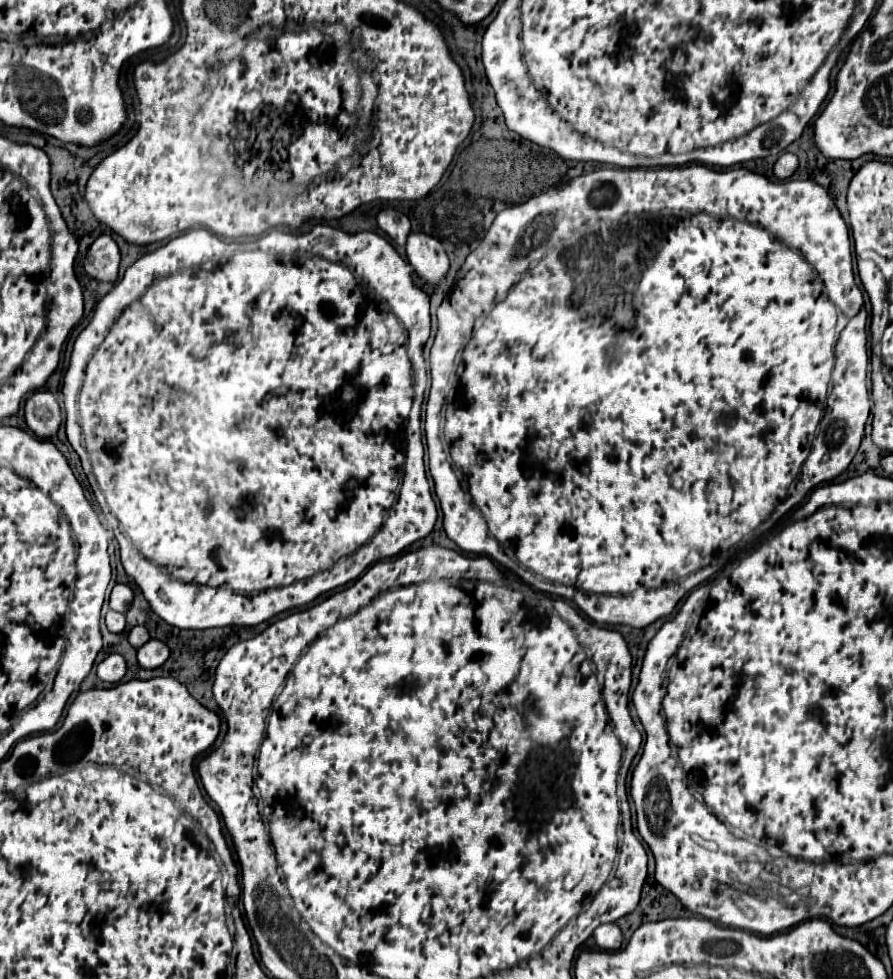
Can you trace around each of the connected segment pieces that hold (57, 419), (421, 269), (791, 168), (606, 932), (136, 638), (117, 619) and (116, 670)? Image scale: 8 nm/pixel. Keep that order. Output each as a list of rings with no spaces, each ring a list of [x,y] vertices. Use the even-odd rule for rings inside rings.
[[[44,390],[34,392],[26,400],[24,410],[26,410],[26,424],[38,438],[48,440],[58,434],[58,428],[62,424],[62,412],[54,394]]]
[[[412,232],[406,244],[406,258],[414,274],[430,286],[438,286],[448,274],[448,256],[442,244],[426,234]]]
[[[782,154],[778,158],[778,162],[774,164],[774,174],[784,180],[784,178],[790,178],[796,172],[796,168],[798,168],[798,156],[796,154]]]
[[[602,924],[594,930],[594,940],[600,950],[614,952],[622,946],[622,932],[616,924]]]
[[[134,626],[128,634],[128,640],[134,648],[140,648],[142,644],[146,644],[146,640],[150,640],[150,636],[148,636],[148,630],[144,626]]]
[[[108,610],[106,612],[106,626],[110,632],[122,632],[124,626],[126,626],[126,618],[124,614],[118,614],[114,610]]]
[[[108,654],[100,664],[98,664],[98,678],[108,684],[118,684],[122,676],[126,674],[126,662],[120,654]]]

